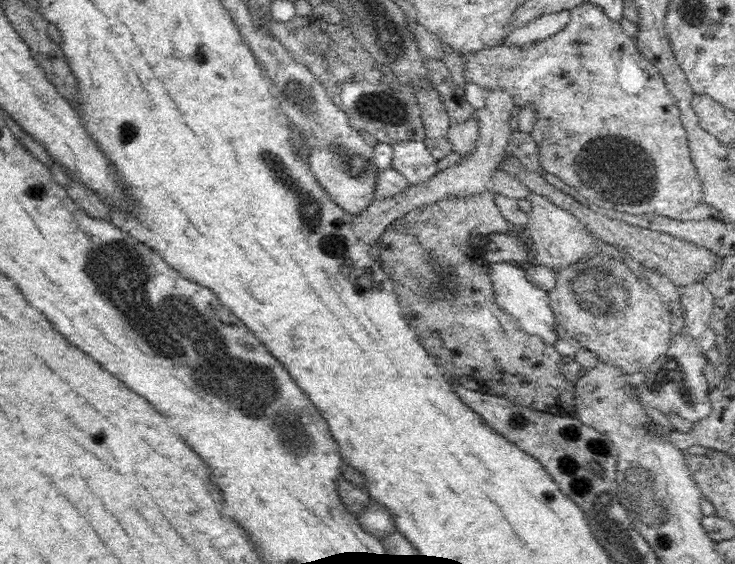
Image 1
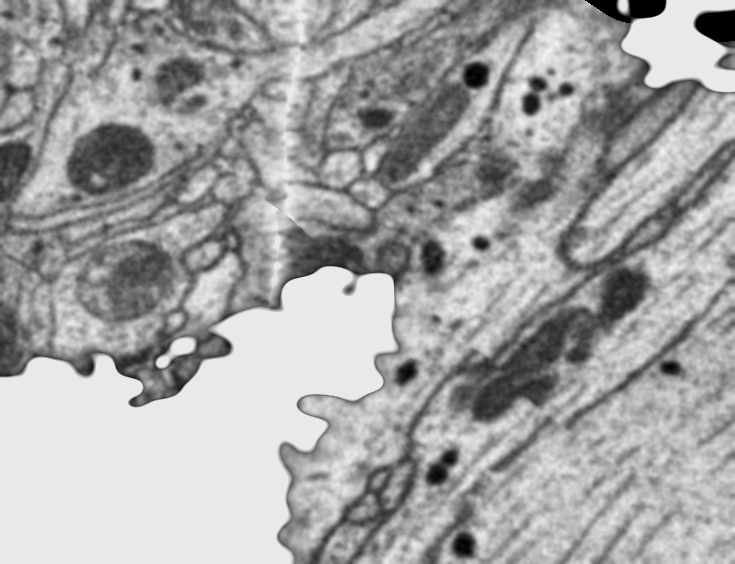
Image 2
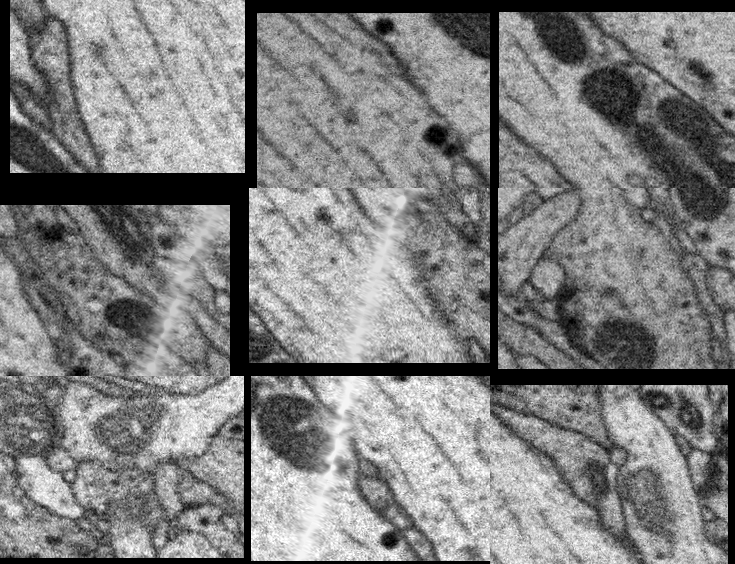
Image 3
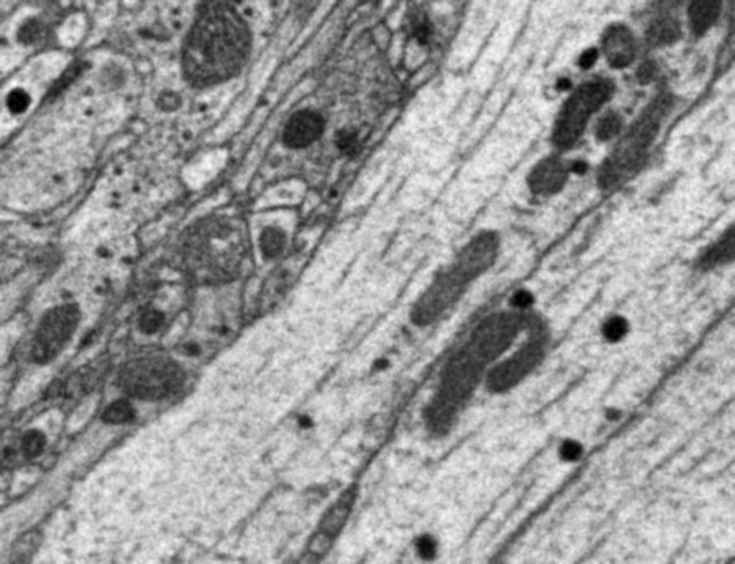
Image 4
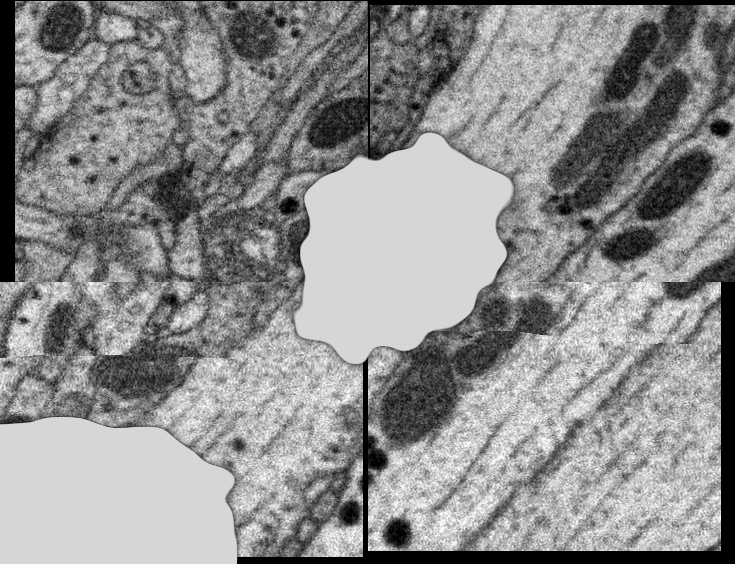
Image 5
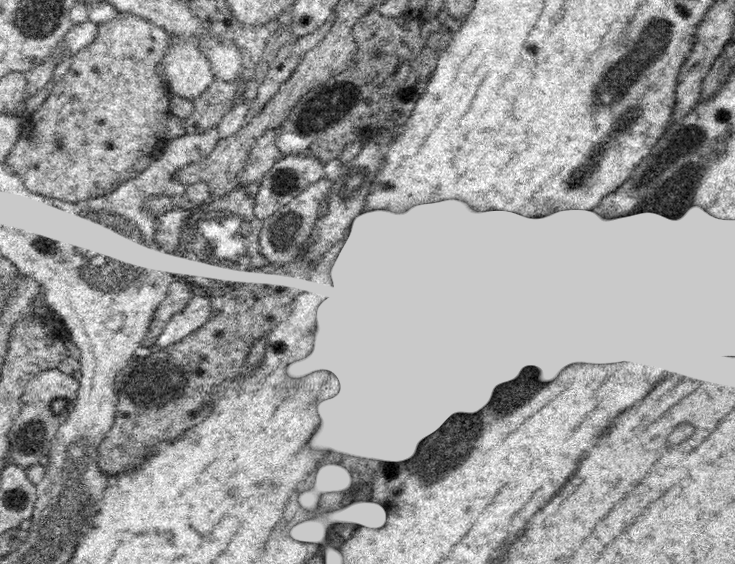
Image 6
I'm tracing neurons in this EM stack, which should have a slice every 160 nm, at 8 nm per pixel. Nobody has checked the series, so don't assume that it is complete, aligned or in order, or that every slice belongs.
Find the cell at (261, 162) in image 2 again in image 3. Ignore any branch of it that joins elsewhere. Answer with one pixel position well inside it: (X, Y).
(518, 250)

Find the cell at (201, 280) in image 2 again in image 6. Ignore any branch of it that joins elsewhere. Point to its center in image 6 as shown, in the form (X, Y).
(197, 311)

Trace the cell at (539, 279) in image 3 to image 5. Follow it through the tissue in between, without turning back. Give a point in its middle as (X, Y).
(201, 57)

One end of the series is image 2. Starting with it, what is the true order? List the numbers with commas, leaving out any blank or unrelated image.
2, 1, 3, 6, 5, 4

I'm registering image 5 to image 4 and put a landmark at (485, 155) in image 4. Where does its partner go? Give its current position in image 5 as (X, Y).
(500, 160)

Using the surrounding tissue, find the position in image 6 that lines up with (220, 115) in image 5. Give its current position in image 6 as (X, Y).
(195, 106)

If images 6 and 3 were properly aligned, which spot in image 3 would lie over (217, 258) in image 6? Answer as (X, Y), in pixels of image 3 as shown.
(29, 439)

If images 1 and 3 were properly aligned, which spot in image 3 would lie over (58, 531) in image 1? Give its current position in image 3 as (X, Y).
(312, 173)

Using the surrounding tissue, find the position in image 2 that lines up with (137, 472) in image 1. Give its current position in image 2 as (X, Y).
(589, 473)

